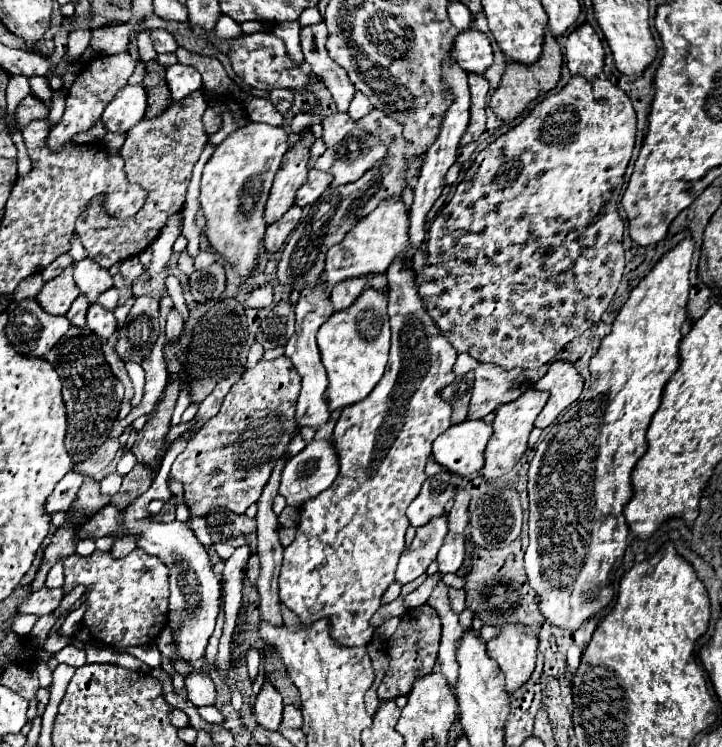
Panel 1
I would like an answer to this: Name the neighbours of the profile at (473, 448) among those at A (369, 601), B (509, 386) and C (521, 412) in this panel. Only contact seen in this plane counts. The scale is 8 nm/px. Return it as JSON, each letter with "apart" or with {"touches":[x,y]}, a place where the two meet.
{"A":{"touches":[439,435]},"B":{"touches":[473,419]},"C":{"touches":[485,448]}}

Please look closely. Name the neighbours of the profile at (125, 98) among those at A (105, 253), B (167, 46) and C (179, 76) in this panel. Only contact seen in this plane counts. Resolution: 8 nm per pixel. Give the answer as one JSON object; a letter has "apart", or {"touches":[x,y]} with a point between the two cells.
{"A":{"touches":[135,125]},"B":"apart","C":"apart"}

